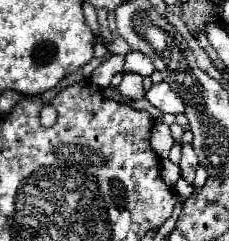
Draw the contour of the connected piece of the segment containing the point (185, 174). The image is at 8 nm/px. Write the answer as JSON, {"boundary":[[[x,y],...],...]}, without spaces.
{"boundary":[[[184,144],[184,146],[182,146],[180,168],[182,168],[182,178],[184,178],[188,184],[192,184],[192,182],[194,182],[196,168],[198,168],[198,156],[194,154],[194,150],[192,150],[190,144]]]}

